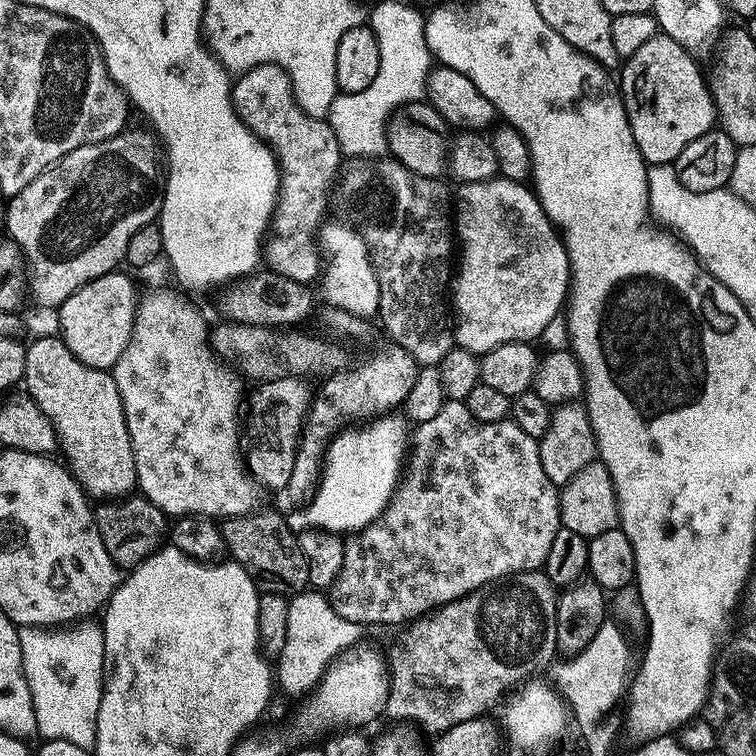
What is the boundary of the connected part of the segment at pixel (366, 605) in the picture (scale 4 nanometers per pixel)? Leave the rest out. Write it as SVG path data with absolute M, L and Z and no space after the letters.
M445 399L442 410L434 414L426 422L415 425L410 436L410 455L406 460L406 471L392 496L391 502L384 508L384 513L372 524L361 528L359 532L349 535L344 545L344 561L342 570L330 589L330 599L334 610L346 619L361 626L368 624L400 624L405 625L423 614L431 613L441 604L449 604L452 600L460 600L472 592L515 577L517 574L532 574L543 569L546 558L550 554L550 545L554 542L554 534L558 534L560 522L560 494L558 486L546 478L546 470L542 470L540 457L540 441L530 438L512 419L498 422L478 422L474 414L464 405L462 400Z

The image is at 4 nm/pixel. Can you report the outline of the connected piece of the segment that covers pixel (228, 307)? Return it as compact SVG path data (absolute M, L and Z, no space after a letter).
M262 270L249 278L237 281L228 290L230 292L224 296L224 312L229 321L253 328L280 330L285 326L300 326L292 324L302 323L311 314L312 290L309 285L294 282L277 272Z

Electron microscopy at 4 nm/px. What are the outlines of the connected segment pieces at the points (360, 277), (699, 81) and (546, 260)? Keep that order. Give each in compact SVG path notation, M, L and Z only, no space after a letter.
M328 218L320 226L318 243L326 261L322 270L325 298L348 316L375 317L380 310L380 287L368 247L359 230L351 223L343 224L340 220Z
M658 34L650 38L650 42L644 43L643 46L635 53L630 54L623 61L619 69L620 80L618 76L618 91L620 97L624 99L624 109L630 122L630 130L634 134L634 142L642 154L645 165L654 164L672 164L694 142L694 138L702 138L702 134L713 131L717 123L716 103L712 100L712 89L709 81L704 80L700 73L700 68L696 65L697 57L688 52L674 38Z
M493 178L460 184L457 189L454 192L454 236L458 241L458 263L450 280L455 343L483 354L511 340L539 337L540 332L546 330L546 322L561 315L570 291L568 251L559 232L527 183Z

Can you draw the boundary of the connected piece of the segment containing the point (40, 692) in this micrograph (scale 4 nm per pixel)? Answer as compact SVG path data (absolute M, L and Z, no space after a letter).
M86 622L69 630L47 630L24 626L18 631L22 646L22 666L28 676L34 702L37 733L44 740L65 740L79 748L95 749L98 744L98 725L102 720L104 702L104 630L99 623Z

